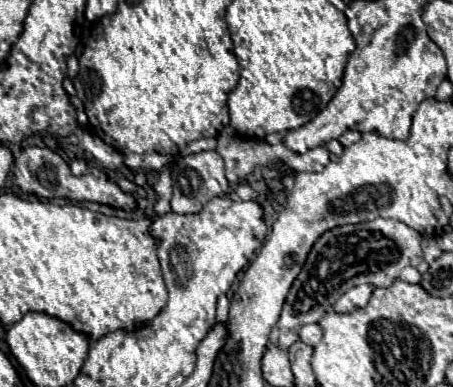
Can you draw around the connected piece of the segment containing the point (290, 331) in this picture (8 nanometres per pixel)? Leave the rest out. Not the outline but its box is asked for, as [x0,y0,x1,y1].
[278,219,422,349]

